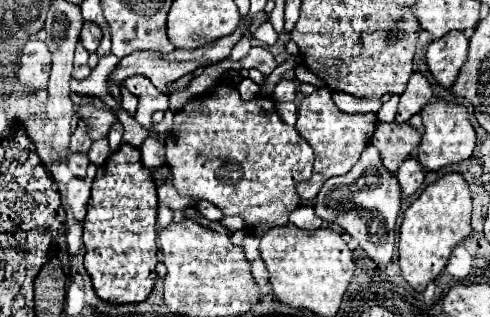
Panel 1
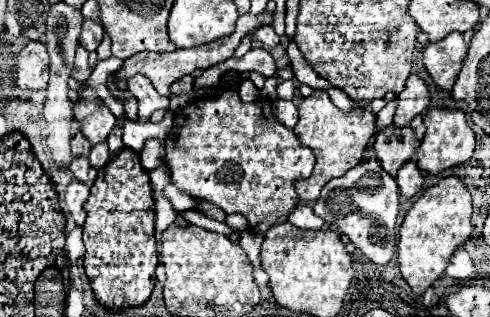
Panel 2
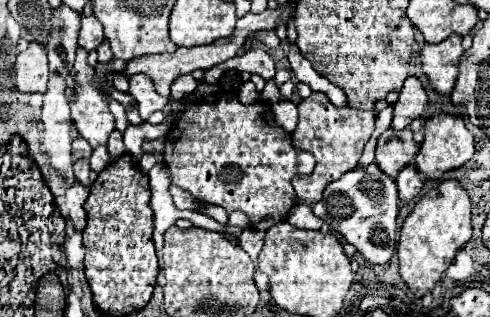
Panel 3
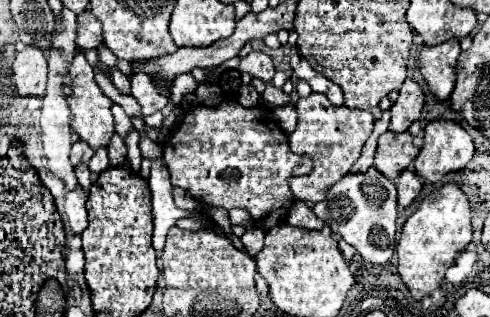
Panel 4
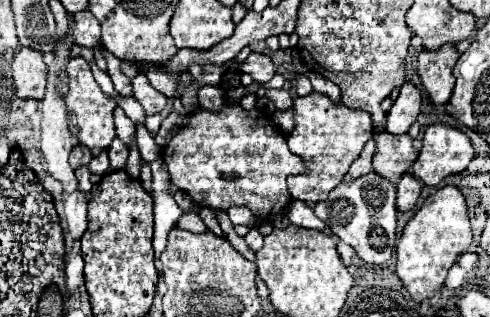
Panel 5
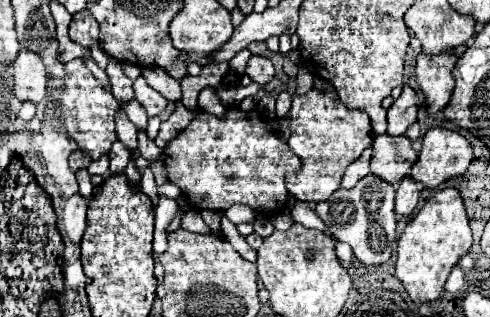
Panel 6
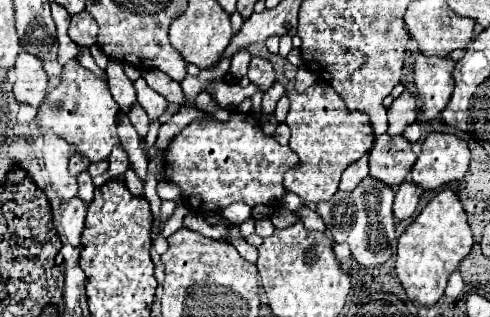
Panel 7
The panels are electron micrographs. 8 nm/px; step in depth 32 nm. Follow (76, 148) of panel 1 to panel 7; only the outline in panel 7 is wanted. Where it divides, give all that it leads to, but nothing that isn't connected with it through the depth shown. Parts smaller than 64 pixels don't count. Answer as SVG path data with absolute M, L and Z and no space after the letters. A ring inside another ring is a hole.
M74 152L74 154L70 156L70 172L72 172L72 176L84 172L84 170L88 168L88 164L90 164L90 160L86 160L82 154Z

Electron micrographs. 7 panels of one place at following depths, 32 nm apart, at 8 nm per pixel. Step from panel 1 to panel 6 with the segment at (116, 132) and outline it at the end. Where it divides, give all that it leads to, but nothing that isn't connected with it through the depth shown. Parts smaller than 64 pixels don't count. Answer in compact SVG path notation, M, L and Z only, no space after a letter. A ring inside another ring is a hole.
M116 140L112 144L112 150L110 150L108 156L110 156L110 174L124 172L126 164L128 164L128 158L130 158L130 152L128 152L128 148L120 140Z

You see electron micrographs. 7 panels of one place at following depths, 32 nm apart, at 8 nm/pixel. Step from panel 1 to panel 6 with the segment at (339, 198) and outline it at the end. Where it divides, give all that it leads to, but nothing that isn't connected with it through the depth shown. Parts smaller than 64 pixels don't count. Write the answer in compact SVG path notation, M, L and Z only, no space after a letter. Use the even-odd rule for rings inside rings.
M368 174L358 180L354 188L338 188L332 192L332 196L324 202L316 204L316 214L324 220L328 226L328 232L340 240L352 246L354 256L362 264L384 264L394 248L396 242L396 212L394 212L394 184Z

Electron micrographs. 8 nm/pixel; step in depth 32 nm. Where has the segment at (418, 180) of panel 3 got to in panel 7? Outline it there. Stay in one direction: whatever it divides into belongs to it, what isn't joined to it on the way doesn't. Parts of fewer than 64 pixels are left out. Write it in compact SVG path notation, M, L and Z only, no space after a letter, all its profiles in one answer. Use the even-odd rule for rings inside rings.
M404 180L398 188L396 188L396 200L394 200L394 216L396 220L406 220L414 214L416 206L420 200L420 188L414 186L412 182Z

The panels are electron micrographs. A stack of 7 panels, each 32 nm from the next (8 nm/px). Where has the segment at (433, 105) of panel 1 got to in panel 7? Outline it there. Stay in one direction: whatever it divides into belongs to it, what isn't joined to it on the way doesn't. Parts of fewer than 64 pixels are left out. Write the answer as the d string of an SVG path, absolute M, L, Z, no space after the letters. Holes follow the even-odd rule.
M432 132L422 144L422 152L412 166L410 180L424 190L436 190L442 184L464 178L470 164L468 142L456 134Z

